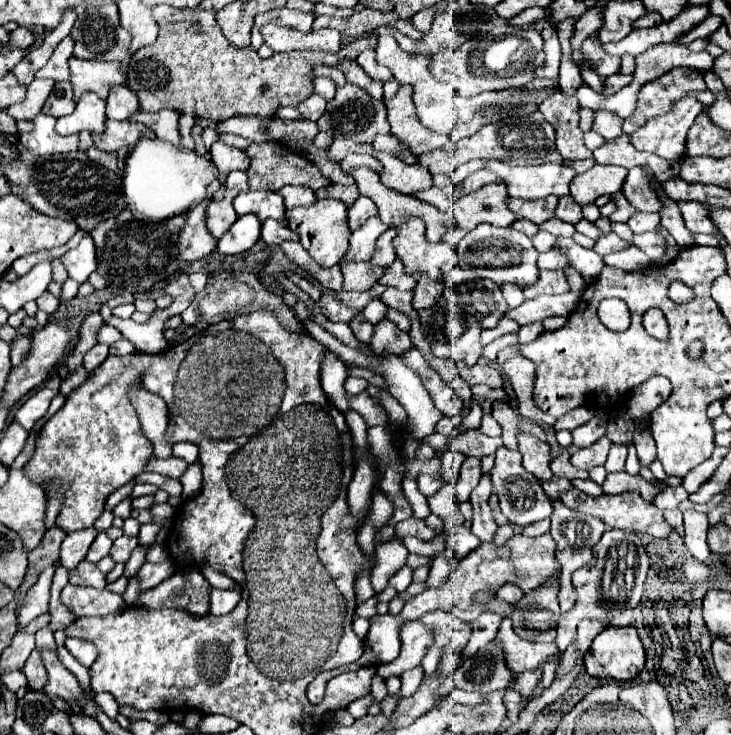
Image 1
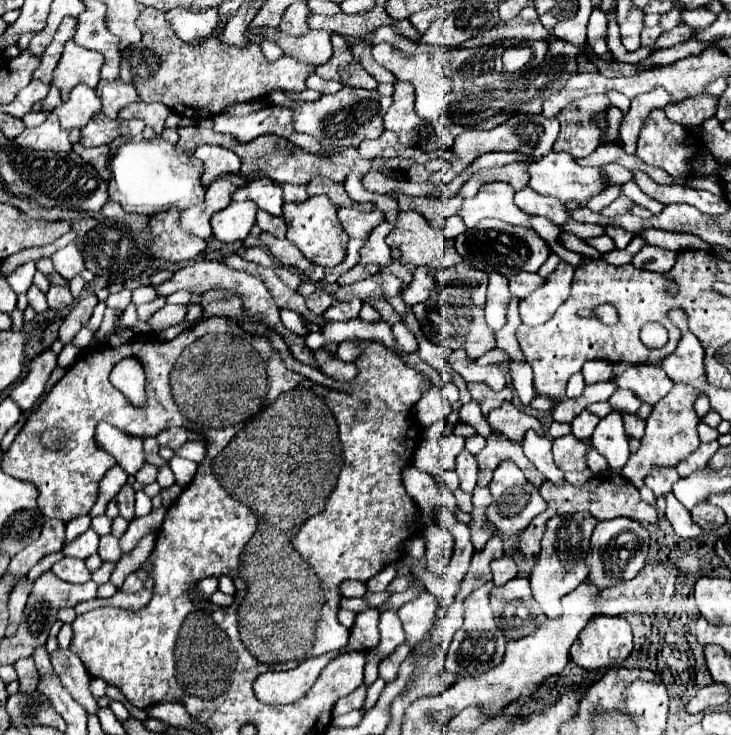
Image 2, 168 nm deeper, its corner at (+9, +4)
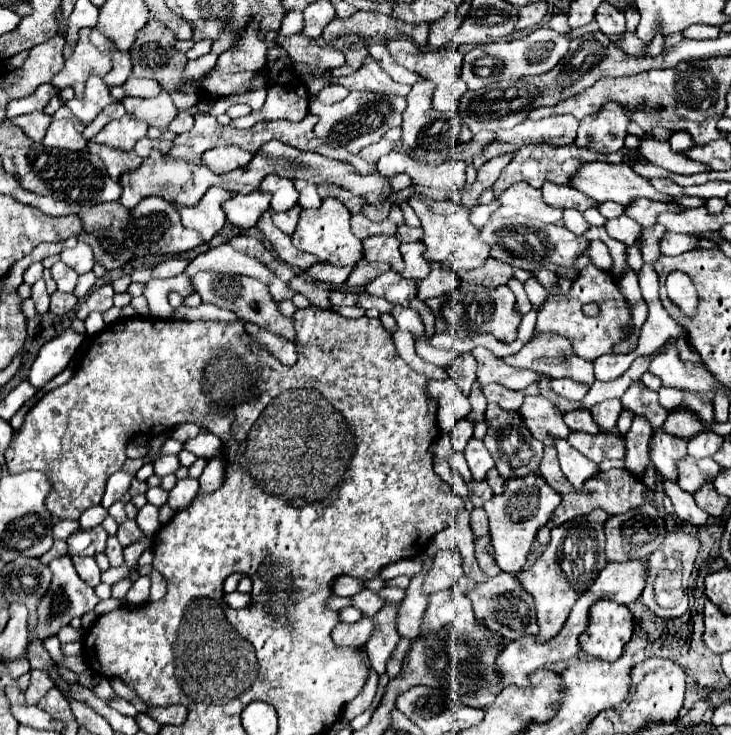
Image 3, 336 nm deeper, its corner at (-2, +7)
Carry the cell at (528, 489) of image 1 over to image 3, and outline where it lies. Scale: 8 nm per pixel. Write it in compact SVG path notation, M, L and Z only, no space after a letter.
M527 473L523 477L509 477L505 481L503 495L493 495L483 505L489 517L489 533L493 539L495 559L505 573L519 573L523 569L537 531L549 521L551 513L557 509L559 503L561 497L545 483L541 475Z

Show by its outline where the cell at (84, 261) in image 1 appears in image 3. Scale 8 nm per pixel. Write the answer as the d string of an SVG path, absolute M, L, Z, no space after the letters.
M77 243L77 247L73 249L65 249L61 253L61 261L65 265L69 265L71 269L75 269L77 273L87 273L93 269L95 261L93 261L93 251L91 247L87 247L87 243Z

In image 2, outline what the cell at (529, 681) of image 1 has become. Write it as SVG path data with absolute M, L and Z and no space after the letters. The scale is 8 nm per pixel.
M590 580L582 582L576 590L566 594L562 598L564 614L560 620L544 622L538 626L538 630L526 638L520 638L516 642L506 644L506 652L502 658L502 664L496 668L490 668L476 676L462 676L450 690L446 690L442 696L454 712L460 712L468 706L480 704L488 714L496 714L500 706L506 706L506 702L512 702L512 698L528 698L548 676L556 676L564 670L568 664L568 650L572 642L578 638L580 630L586 626L588 618L596 614L596 598L600 594L600 588L594 586Z

